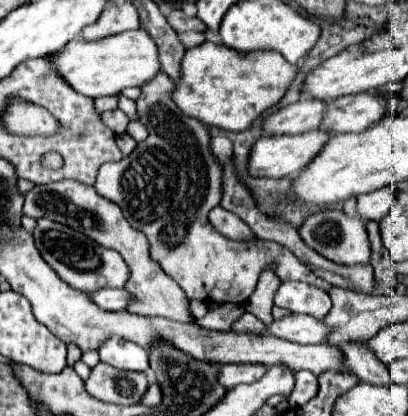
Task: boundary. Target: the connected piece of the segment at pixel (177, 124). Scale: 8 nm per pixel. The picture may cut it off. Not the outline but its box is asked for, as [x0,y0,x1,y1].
[95,71,329,303]

